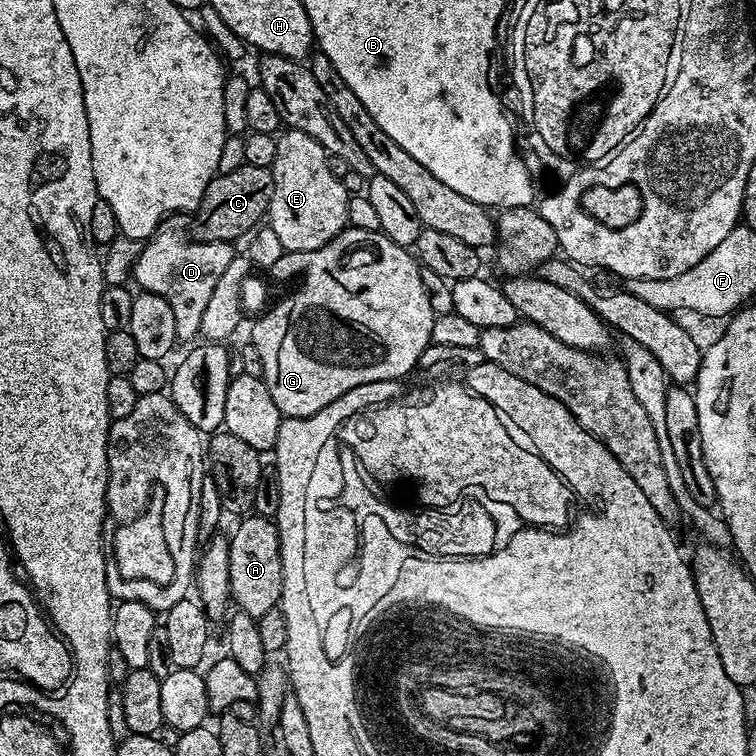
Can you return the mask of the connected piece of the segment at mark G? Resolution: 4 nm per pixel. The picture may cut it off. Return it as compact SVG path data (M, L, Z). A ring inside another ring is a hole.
M351 226L318 250L285 252L282 258L278 258L277 273L304 276L304 281L297 292L290 293L276 305L273 303L257 319L261 320L253 326L250 340L262 358L262 379L281 417L318 414L322 406L330 406L334 398L342 398L342 394L354 386L362 386L365 382L404 380L419 365L420 355L432 343L432 327L437 317L432 312L431 298L422 282L421 267L420 261L405 245L395 244L383 232L358 230ZM376 256L380 256L376 270L386 270L386 276L380 276L380 284L378 276L370 276L370 298L372 302L378 302L378 294L380 298L382 294L386 298L388 292L392 294L392 282L394 290L398 282L400 318L374 318L372 326L376 332L366 326L358 328L350 316L336 320L338 324L334 324L330 320L334 312L326 308L332 304L318 302L318 288L322 294L322 288L334 286L334 280L338 280L340 274L348 274L346 278L350 280L352 274L374 272L372 260ZM358 266L362 266L360 272L352 272Z

